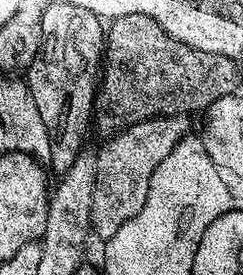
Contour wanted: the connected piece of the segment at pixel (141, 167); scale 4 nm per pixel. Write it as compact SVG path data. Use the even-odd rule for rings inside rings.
M162 115L160 119L139 121L130 127L124 127L108 140L102 151L96 152L97 172L95 173L95 193L91 193L92 234L104 241L119 233L131 217L143 209L143 201L147 201L147 189L151 181L151 173L159 167L159 161L171 153L180 139L187 134L186 120L180 115Z

